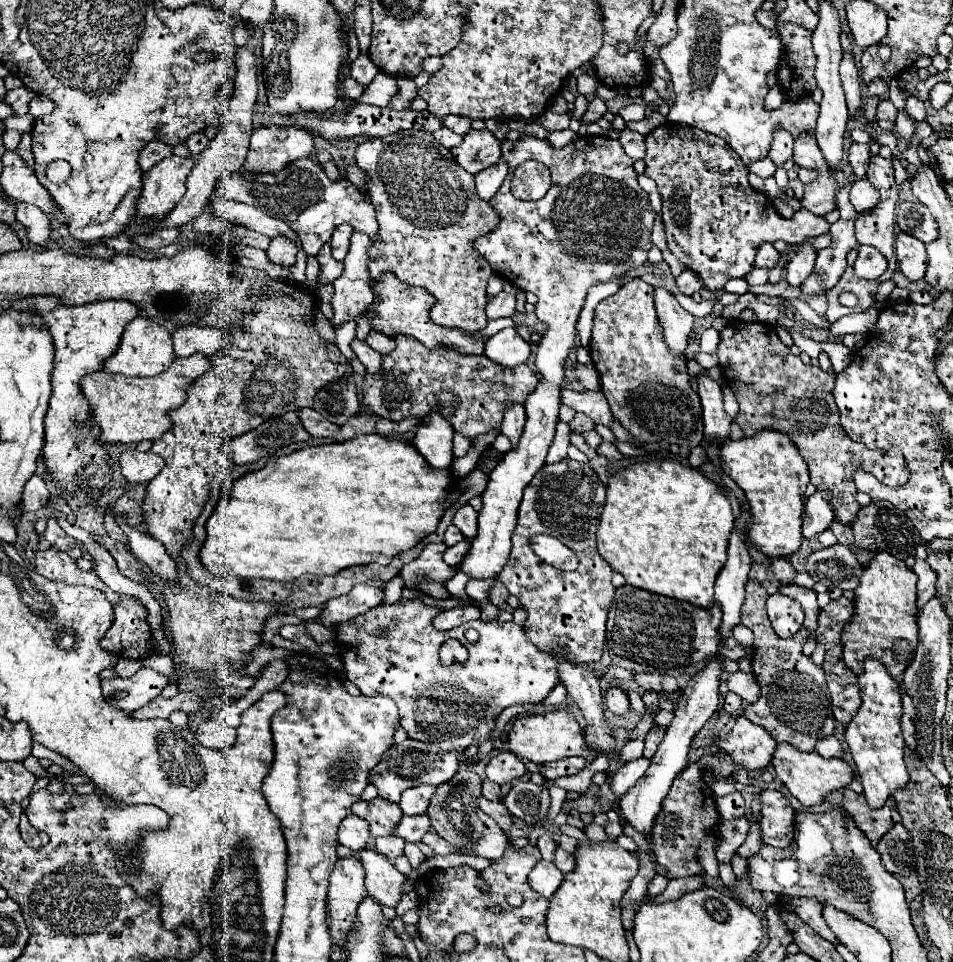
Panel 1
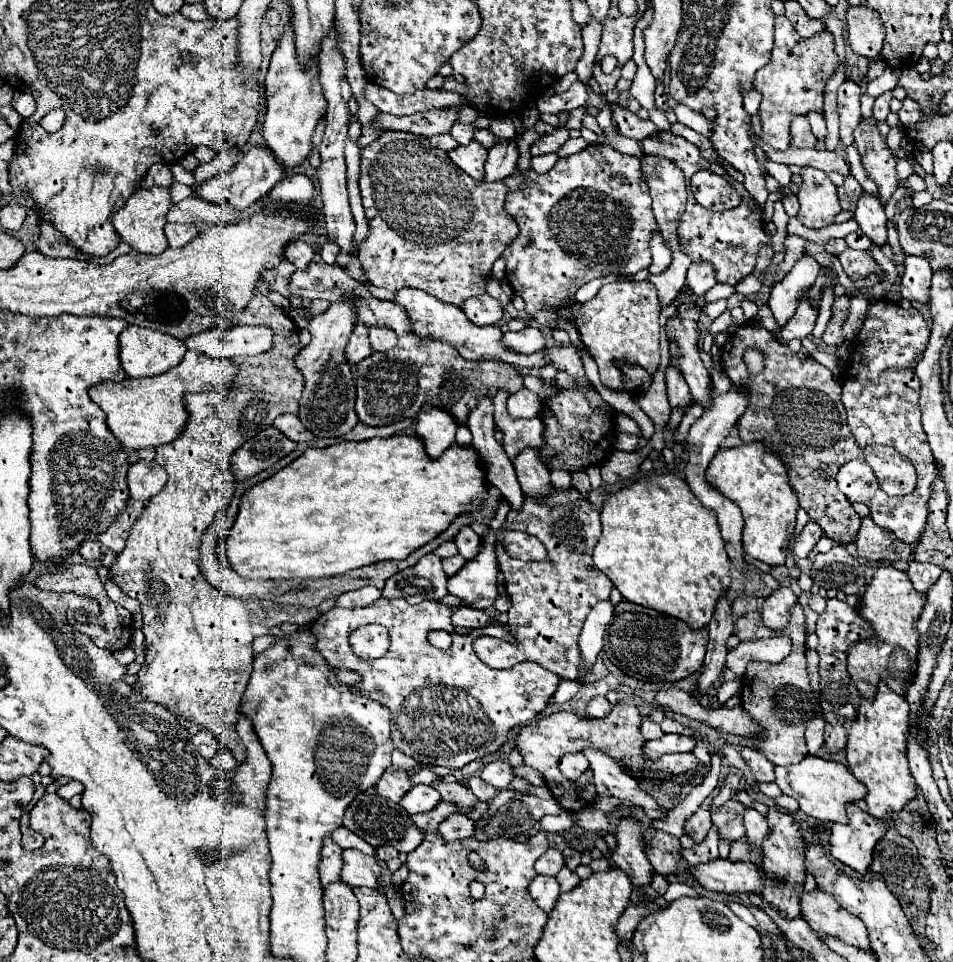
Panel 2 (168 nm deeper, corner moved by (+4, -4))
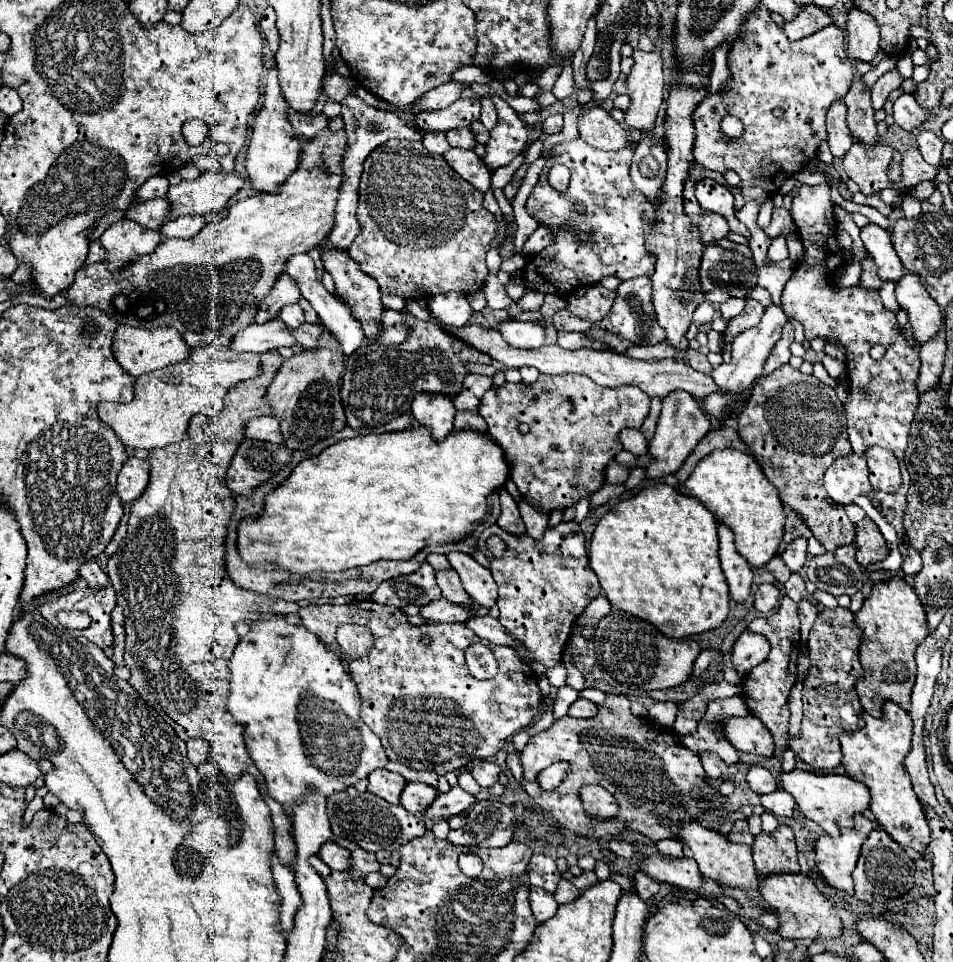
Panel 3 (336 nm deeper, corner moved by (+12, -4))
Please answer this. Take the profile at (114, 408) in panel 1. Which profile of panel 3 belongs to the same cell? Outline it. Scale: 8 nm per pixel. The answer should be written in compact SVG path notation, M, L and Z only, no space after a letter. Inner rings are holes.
M193 348L191 356L181 364L143 374L137 378L135 400L129 404L101 402L99 418L111 426L121 442L129 448L163 448L187 438L187 424L195 414L215 416L223 410L223 398L231 386L255 378L261 372L261 360L251 352Z

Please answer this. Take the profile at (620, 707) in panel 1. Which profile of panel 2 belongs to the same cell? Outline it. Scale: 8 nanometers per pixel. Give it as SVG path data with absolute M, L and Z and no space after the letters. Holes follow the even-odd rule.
M595 696L589 704L587 704L587 714L591 718L605 718L611 712L611 704L605 696Z

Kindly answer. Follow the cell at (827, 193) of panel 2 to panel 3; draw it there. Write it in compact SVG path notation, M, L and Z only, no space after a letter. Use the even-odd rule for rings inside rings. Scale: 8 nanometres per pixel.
M801 186L799 194L793 198L791 218L795 222L797 234L805 248L803 264L809 268L795 268L791 280L787 282L781 306L785 314L793 316L805 326L805 340L813 340L813 336L823 338L825 342L837 342L847 350L847 370L849 370L849 392L851 396L845 402L847 412L847 432L853 452L835 460L825 474L825 490L837 504L851 504L861 494L873 494L865 464L865 450L869 446L889 446L889 450L897 456L899 468L903 474L903 484L897 494L883 494L874 491L874 497L883 504L881 514L887 522L897 530L899 538L903 538L903 514L905 514L905 494L909 488L909 474L903 462L903 452L909 440L909 426L913 422L913 414L919 404L919 392L915 388L915 380L919 374L921 360L917 350L909 346L903 338L903 330L899 330L895 314L885 310L877 290L865 290L861 284L851 288L837 288L837 268L841 268L847 258L843 248L839 248L835 240L835 216L833 202L829 196L829 186ZM875 344L889 346L881 360L873 360L869 350Z

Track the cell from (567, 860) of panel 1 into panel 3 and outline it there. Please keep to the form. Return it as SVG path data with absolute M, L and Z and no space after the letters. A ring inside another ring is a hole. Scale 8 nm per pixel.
M561 880L559 886L557 886L557 894L555 894L555 900L557 904L569 904L573 900L579 898L579 890L569 882L569 880Z

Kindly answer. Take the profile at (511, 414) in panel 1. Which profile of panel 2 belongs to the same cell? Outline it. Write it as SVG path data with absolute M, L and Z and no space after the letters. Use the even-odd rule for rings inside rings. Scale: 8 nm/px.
M523 448L513 460L513 468L517 472L517 480L521 484L521 490L525 494L545 494L545 490L551 490L549 470L547 464L539 452L539 448Z

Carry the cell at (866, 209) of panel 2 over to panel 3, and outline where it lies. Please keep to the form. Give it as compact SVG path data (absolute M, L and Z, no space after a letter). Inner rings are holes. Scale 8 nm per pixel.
M869 224L865 228L861 228L861 240L867 248L867 252L871 254L871 258L875 260L877 266L877 276L883 282L899 282L901 276L905 274L905 268L901 264L901 260L897 258L895 248L891 246L891 238L889 234L879 228L877 224Z

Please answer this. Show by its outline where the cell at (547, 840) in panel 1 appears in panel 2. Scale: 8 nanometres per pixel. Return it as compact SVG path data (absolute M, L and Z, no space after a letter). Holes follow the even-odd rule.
M549 848L543 856L539 856L539 860L535 862L535 872L537 874L549 874L555 876L561 868L563 868L563 856L557 848Z

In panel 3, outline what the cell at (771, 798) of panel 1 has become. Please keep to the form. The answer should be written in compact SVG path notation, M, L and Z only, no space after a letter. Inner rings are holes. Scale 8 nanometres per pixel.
M779 826L775 834L761 834L753 844L753 860L759 876L799 872L795 836L789 826Z

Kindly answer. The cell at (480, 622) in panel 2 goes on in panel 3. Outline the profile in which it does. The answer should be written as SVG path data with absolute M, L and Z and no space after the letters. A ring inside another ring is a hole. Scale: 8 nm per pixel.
M477 616L477 618L471 618L465 622L465 626L469 626L479 638L483 640L489 640L493 644L499 644L499 646L509 646L515 650L515 654L521 658L521 662L525 664L533 664L535 660L531 658L529 650L525 650L525 646L513 636L509 634L509 630L505 630L505 626L497 620L497 618L491 618L491 616Z

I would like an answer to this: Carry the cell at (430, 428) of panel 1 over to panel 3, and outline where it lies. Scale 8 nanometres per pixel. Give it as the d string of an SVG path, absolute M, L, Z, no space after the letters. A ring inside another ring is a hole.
M417 394L411 406L413 418L421 424L431 428L435 440L443 440L453 430L455 406L453 400L441 394Z

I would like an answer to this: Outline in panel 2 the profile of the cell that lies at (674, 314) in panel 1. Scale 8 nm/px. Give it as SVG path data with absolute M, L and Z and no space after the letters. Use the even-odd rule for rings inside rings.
M671 362L667 364L665 382L667 382L667 398L669 398L671 406L683 406L685 408L693 400L693 396L689 394L689 388L685 386L683 374Z

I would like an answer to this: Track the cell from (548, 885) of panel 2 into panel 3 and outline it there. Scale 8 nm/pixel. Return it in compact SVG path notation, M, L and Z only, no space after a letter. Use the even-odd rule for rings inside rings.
M531 888L531 912L533 912L537 924L543 924L545 920L553 918L557 908L559 908L559 904L555 902L555 898L549 892Z

